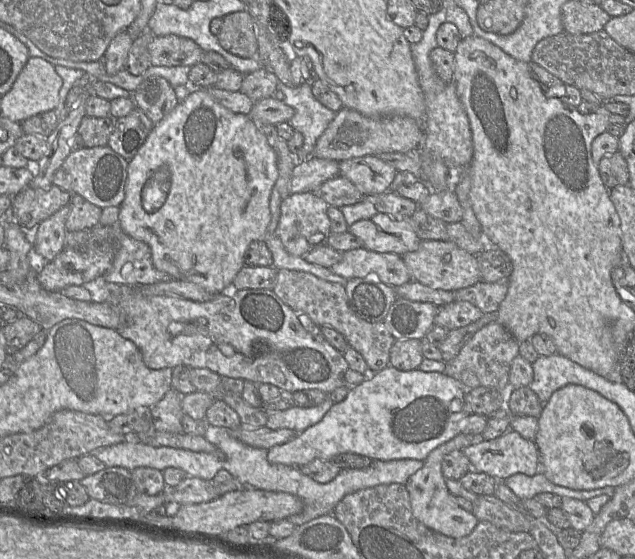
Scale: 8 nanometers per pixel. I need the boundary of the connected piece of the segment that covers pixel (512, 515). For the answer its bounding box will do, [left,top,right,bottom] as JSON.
[446,479,531,532]

